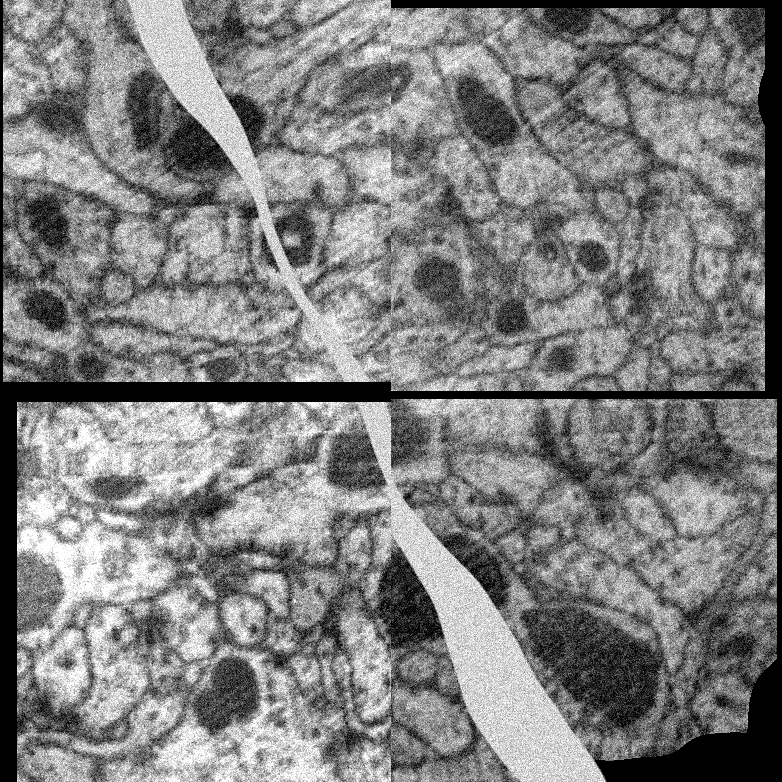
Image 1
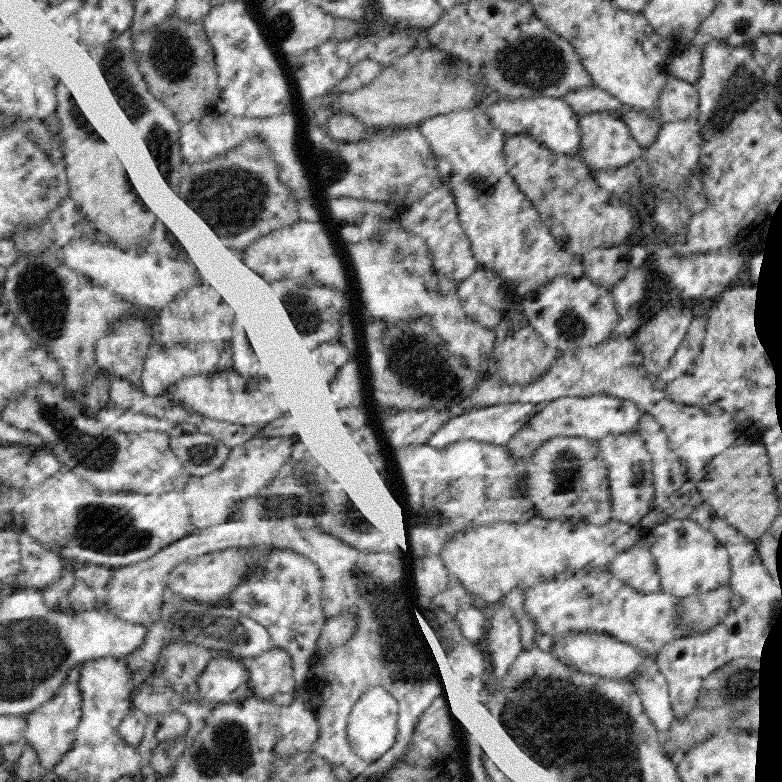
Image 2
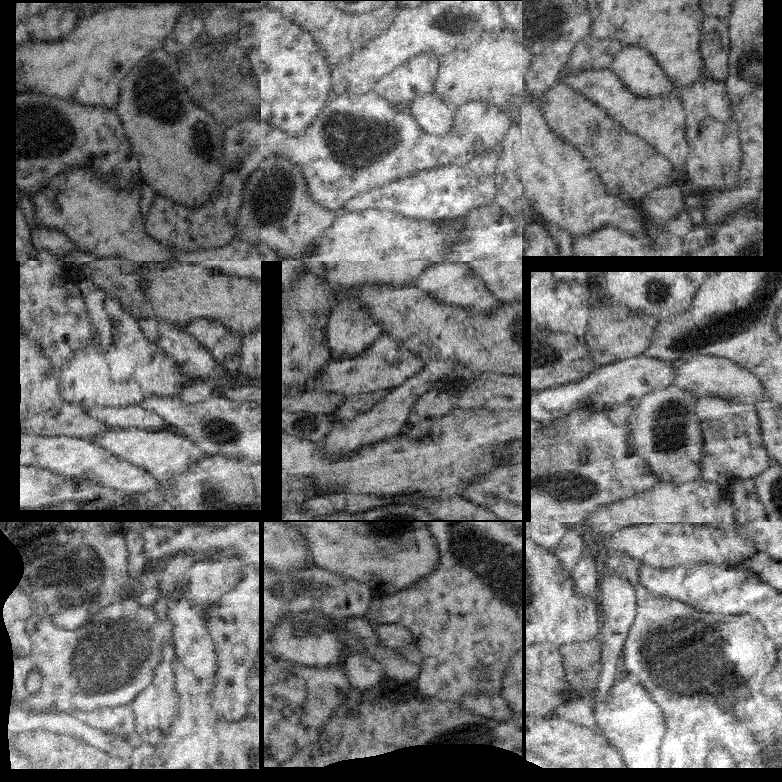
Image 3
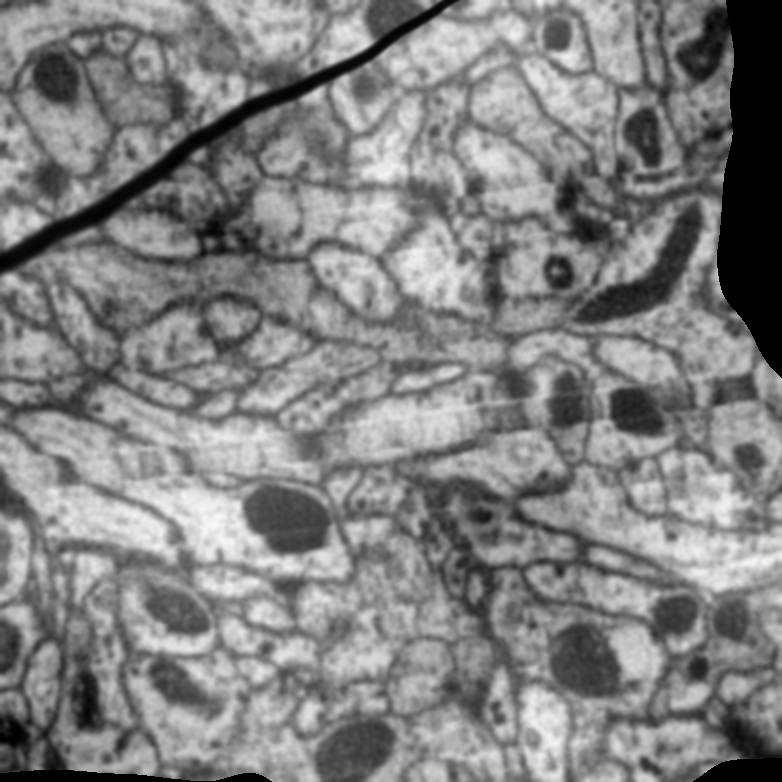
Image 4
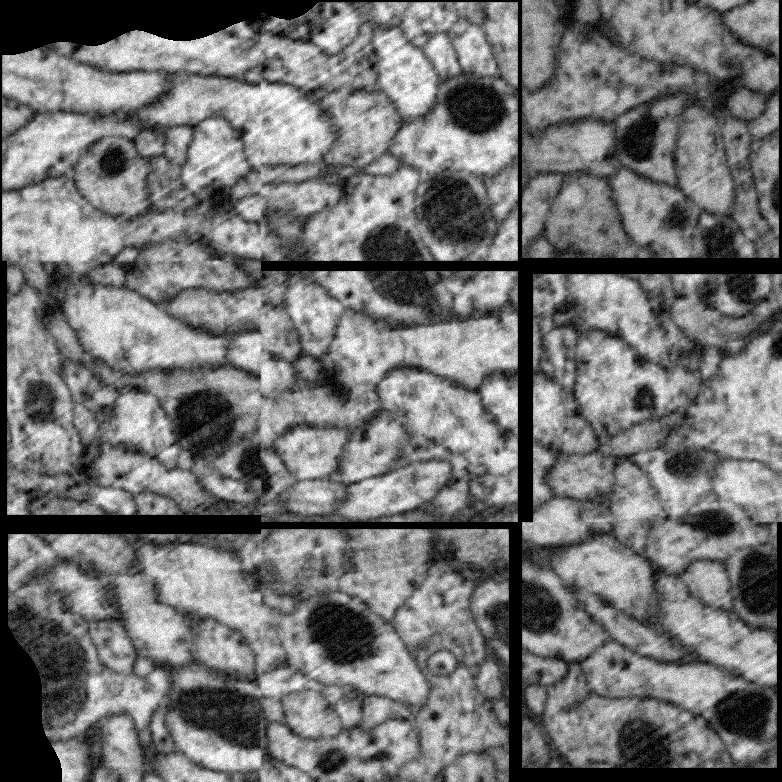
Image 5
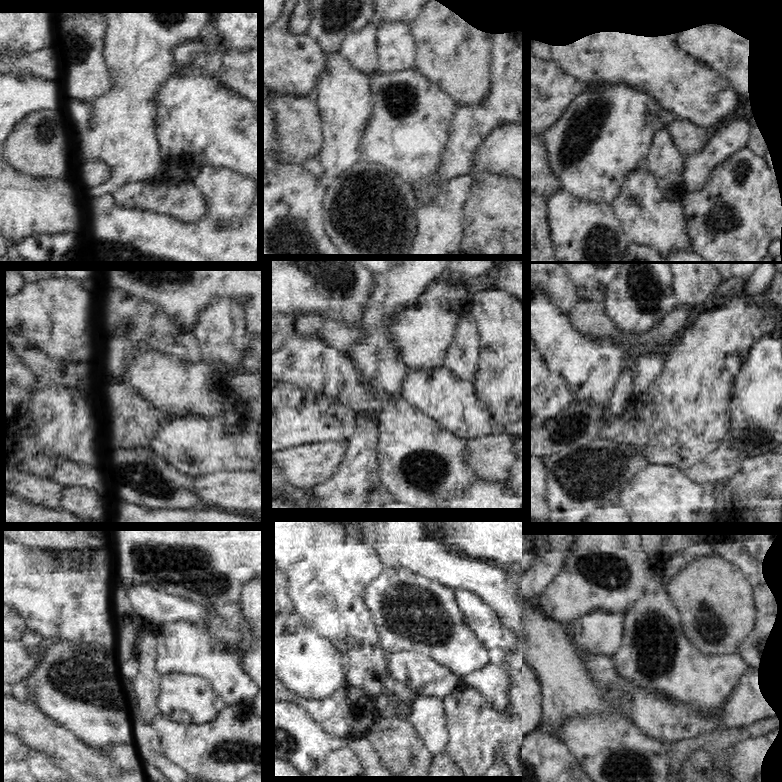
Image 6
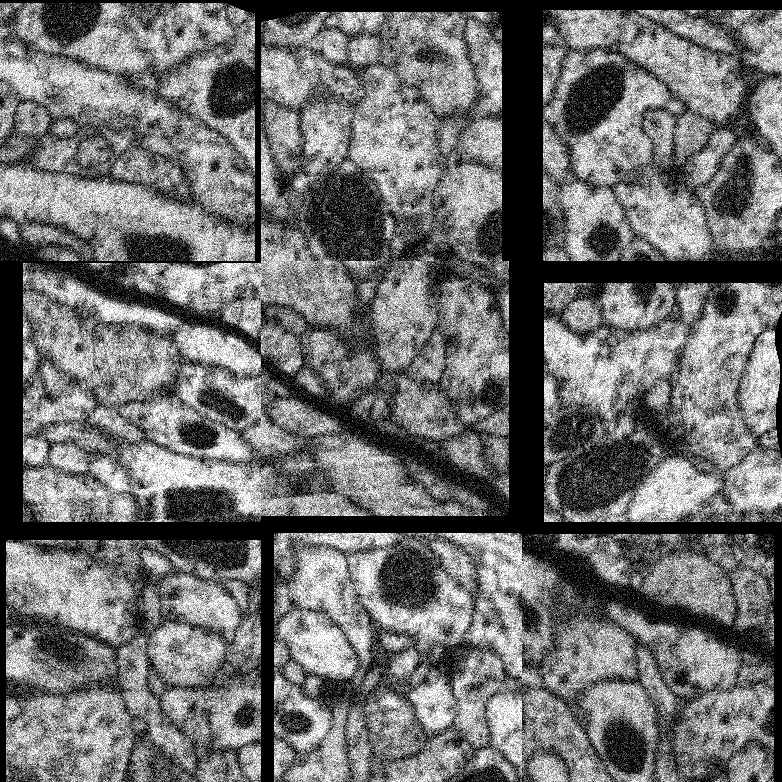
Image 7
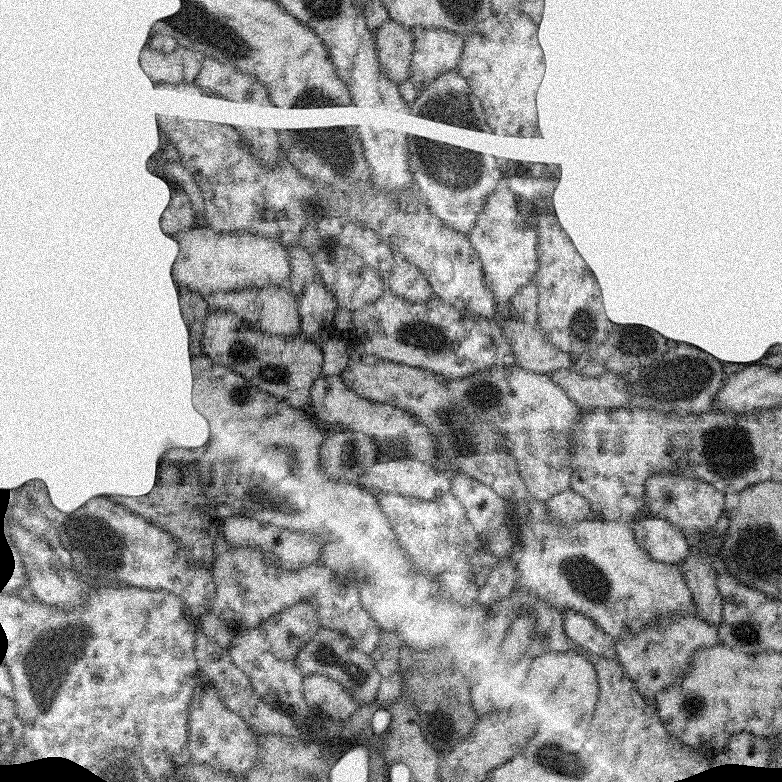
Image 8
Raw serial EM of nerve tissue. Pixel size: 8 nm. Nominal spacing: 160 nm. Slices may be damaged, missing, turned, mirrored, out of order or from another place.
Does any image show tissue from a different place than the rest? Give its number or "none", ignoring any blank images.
none

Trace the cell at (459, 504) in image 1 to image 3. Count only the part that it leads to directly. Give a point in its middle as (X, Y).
(547, 527)

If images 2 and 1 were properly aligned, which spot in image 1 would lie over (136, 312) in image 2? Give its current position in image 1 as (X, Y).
(144, 232)

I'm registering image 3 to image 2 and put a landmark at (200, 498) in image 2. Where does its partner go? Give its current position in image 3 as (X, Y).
(319, 470)

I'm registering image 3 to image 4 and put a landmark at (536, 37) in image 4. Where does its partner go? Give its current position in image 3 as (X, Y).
(606, 54)

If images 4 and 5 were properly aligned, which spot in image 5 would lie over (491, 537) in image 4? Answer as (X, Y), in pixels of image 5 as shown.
(556, 627)

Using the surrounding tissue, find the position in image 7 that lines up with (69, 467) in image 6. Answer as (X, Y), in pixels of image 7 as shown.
(53, 415)

